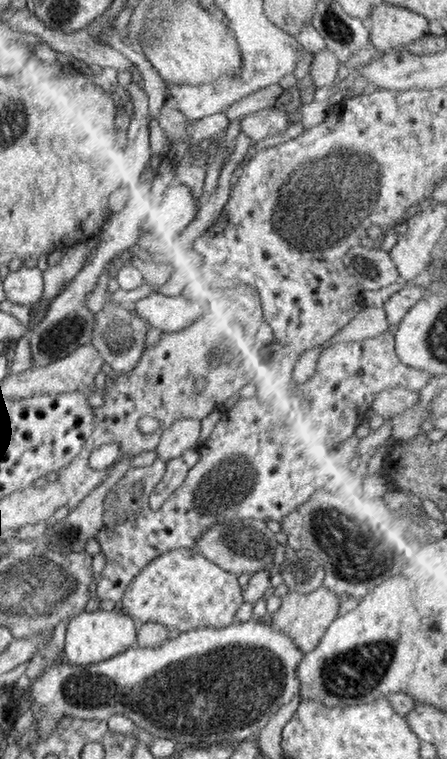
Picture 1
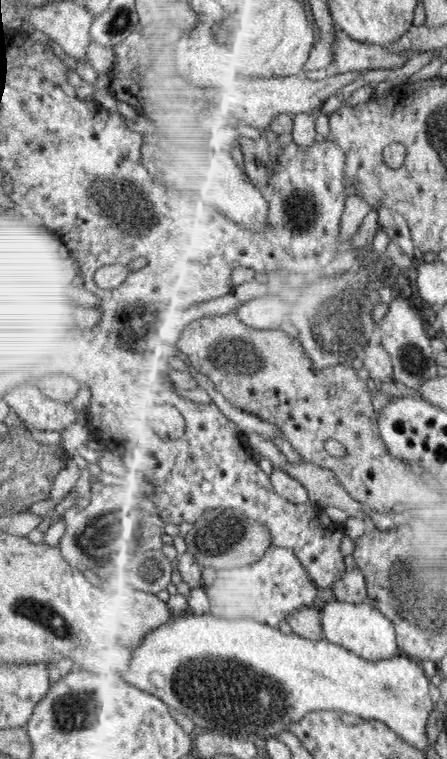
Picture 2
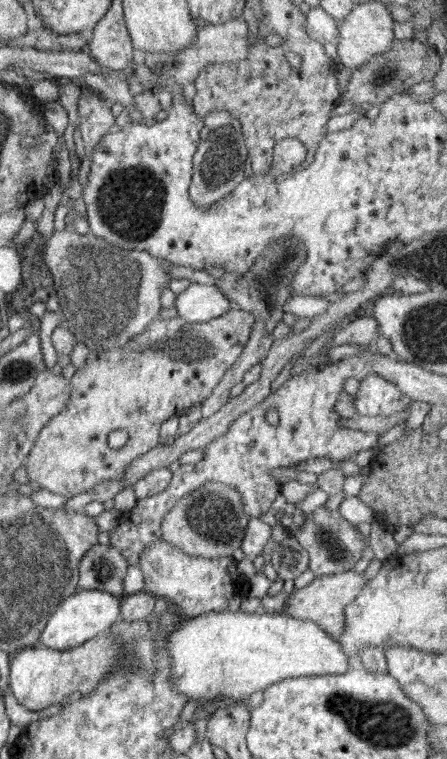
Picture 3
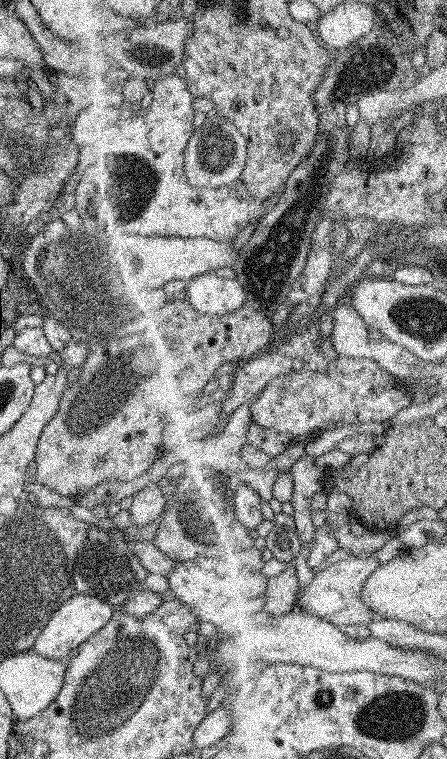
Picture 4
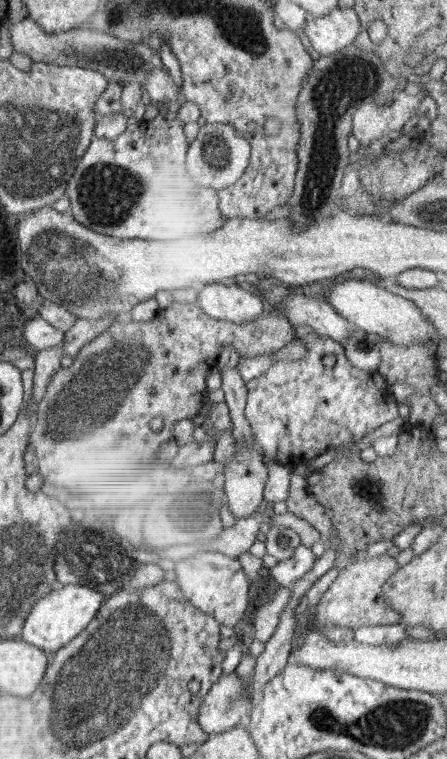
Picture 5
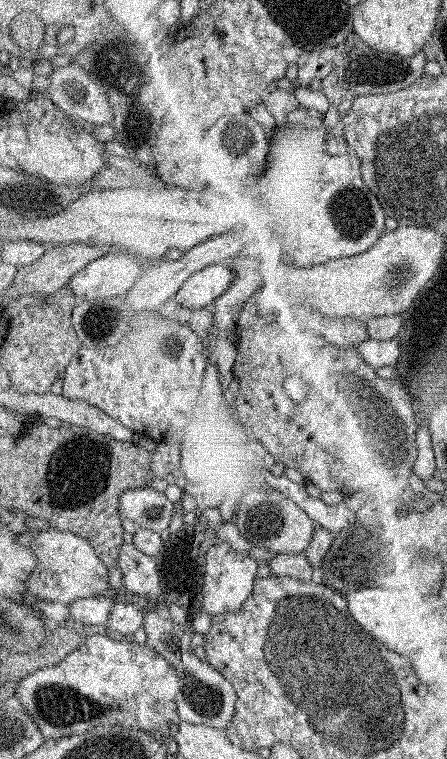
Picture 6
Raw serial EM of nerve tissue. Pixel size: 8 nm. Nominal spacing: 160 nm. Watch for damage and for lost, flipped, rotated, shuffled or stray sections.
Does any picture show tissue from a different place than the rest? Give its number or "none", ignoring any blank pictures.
none

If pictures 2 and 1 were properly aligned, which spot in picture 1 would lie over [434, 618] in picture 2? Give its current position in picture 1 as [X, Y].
[17, 617]

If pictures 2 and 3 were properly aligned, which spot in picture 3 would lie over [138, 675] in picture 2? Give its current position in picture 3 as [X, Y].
[306, 667]

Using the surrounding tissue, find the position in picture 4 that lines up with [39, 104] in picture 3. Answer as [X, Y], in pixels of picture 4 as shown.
[41, 113]

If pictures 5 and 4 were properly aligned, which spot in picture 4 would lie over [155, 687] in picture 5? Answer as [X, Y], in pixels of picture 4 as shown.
[157, 696]

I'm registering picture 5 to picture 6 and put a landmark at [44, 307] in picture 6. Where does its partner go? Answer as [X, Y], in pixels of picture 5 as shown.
[401, 327]

